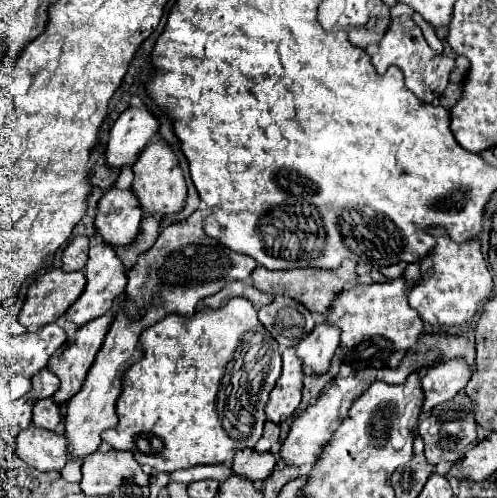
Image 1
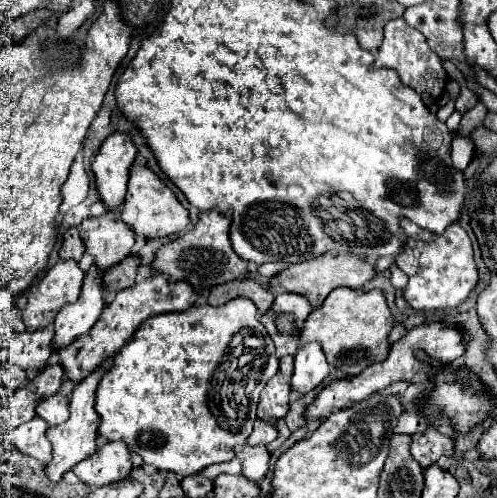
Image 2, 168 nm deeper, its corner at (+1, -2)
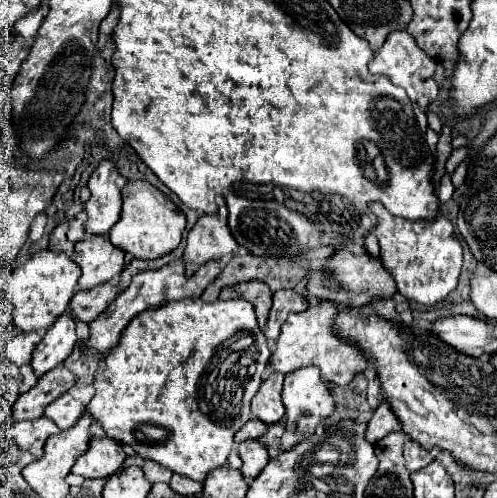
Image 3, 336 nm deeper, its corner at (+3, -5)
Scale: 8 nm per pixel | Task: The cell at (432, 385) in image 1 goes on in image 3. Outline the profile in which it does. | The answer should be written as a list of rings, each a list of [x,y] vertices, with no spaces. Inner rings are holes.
[[[379,403],[379,407],[373,411],[369,423],[367,423],[367,441],[369,443],[377,443],[379,439],[383,439],[387,433],[397,431],[399,429],[399,421],[395,419],[393,411],[387,407],[387,403]]]

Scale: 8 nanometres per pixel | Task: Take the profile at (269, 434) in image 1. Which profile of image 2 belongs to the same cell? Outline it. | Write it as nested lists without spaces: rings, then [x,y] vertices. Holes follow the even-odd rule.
[[[257,420],[255,422],[255,430],[251,432],[247,444],[251,444],[251,446],[271,444],[275,438],[277,438],[277,428],[271,426],[271,424],[267,424],[267,422],[263,422],[263,420]]]

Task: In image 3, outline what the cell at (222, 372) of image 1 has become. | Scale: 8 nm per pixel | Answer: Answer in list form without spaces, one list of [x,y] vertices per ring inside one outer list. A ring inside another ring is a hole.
[[[183,299],[183,301],[175,301],[175,303],[167,303],[163,307],[157,309],[147,309],[143,313],[139,313],[123,331],[117,347],[113,347],[113,351],[109,351],[109,355],[105,357],[105,371],[101,371],[95,377],[95,397],[91,399],[91,403],[87,405],[87,411],[99,419],[103,423],[105,433],[121,443],[131,445],[143,459],[153,459],[159,465],[171,469],[173,473],[185,475],[193,481],[203,481],[205,475],[209,471],[213,471],[215,467],[223,467],[227,463],[227,457],[233,449],[233,435],[251,419],[251,411],[249,411],[249,403],[255,395],[255,391],[261,385],[261,377],[263,371],[267,369],[267,359],[271,357],[269,349],[267,349],[267,341],[265,335],[261,333],[257,319],[255,319],[255,311],[251,307],[251,303],[243,299],[233,300],[216,300],[213,303],[205,303],[203,299]]]

